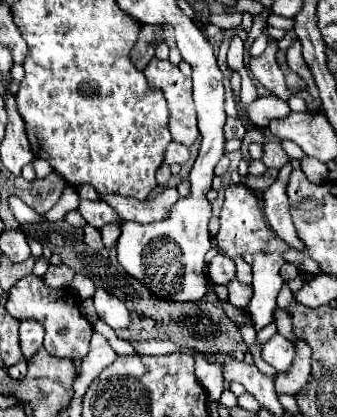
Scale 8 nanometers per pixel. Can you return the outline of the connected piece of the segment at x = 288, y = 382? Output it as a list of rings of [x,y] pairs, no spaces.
[[[297,341],[297,355],[293,359],[291,369],[277,373],[275,377],[275,389],[277,393],[289,393],[297,395],[301,389],[305,389],[309,381],[309,371],[311,371],[311,349],[305,341]]]

